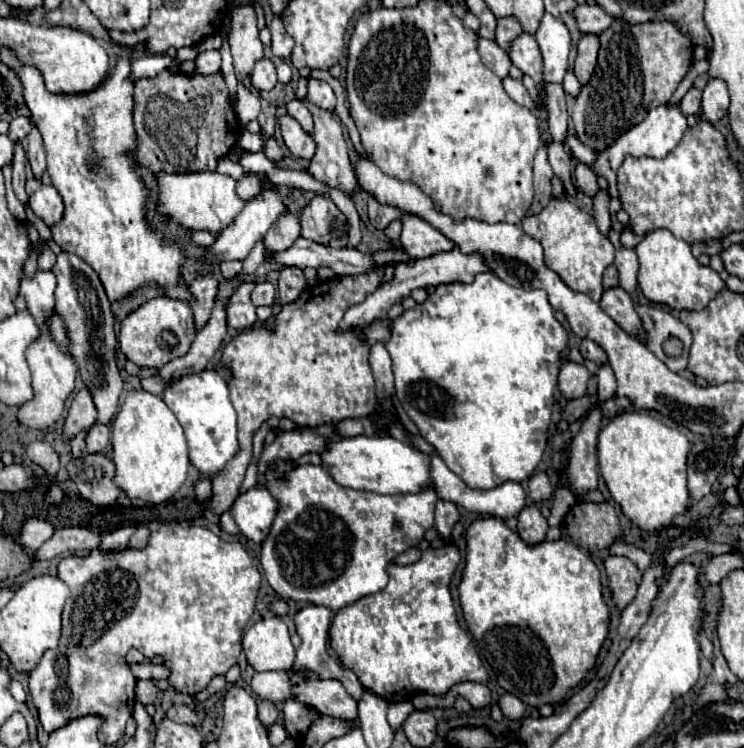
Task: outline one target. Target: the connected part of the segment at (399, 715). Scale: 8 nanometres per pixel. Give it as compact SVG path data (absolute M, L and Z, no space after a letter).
M406 700L406 702L396 702L390 706L390 726L396 730L402 726L404 718L414 710L414 706Z

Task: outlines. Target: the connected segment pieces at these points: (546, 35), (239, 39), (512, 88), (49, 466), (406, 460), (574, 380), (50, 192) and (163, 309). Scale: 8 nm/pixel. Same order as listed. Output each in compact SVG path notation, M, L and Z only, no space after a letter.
M544 14L534 38L544 58L544 78L548 82L562 82L568 68L568 54L572 48L572 36L568 26L560 18Z
M236 6L230 12L230 16L232 16L232 26L228 40L232 48L236 76L242 82L242 78L252 72L256 60L264 58L264 46L258 38L256 14L252 6Z
M506 76L506 78L502 78L502 84L504 84L504 90L508 92L508 96L510 96L516 104L526 106L528 110L534 108L534 102L532 102L530 94L528 94L528 90L524 88L524 84L522 84L520 80L514 80L514 78Z
M32 442L28 446L28 456L30 456L32 462L42 466L48 474L52 474L52 476L58 474L58 468L60 468L58 454L56 454L56 450L50 444L46 444L46 442Z
M392 436L344 438L340 442L332 442L330 448L322 452L324 466L338 484L376 494L404 494L434 488L430 476L430 458L430 454Z
M564 362L558 374L558 388L566 400L574 400L586 394L588 370L576 362Z
M42 184L28 200L32 212L42 218L46 222L46 226L52 226L56 222L60 222L60 218L64 216L64 202L58 194L58 190L54 186L46 186Z
M158 296L158 298L144 302L140 308L130 312L122 320L118 342L120 342L120 350L136 366L162 368L166 362L184 356L190 350L194 336L196 336L196 324L194 324L190 306L182 300Z

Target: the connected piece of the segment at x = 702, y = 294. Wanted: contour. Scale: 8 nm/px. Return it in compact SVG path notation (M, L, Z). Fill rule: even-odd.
M654 230L646 234L634 248L638 256L638 286L642 294L652 302L668 304L676 310L702 310L712 298L716 298L726 282L708 266L702 266L690 252L690 244L676 240L670 230Z

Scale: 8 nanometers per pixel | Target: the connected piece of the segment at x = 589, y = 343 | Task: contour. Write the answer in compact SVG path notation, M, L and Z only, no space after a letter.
M584 338L584 340L582 340L582 344L580 344L580 354L582 354L586 360L596 362L598 366L608 364L608 356L606 356L606 352L604 352L604 350L594 342L594 340Z

